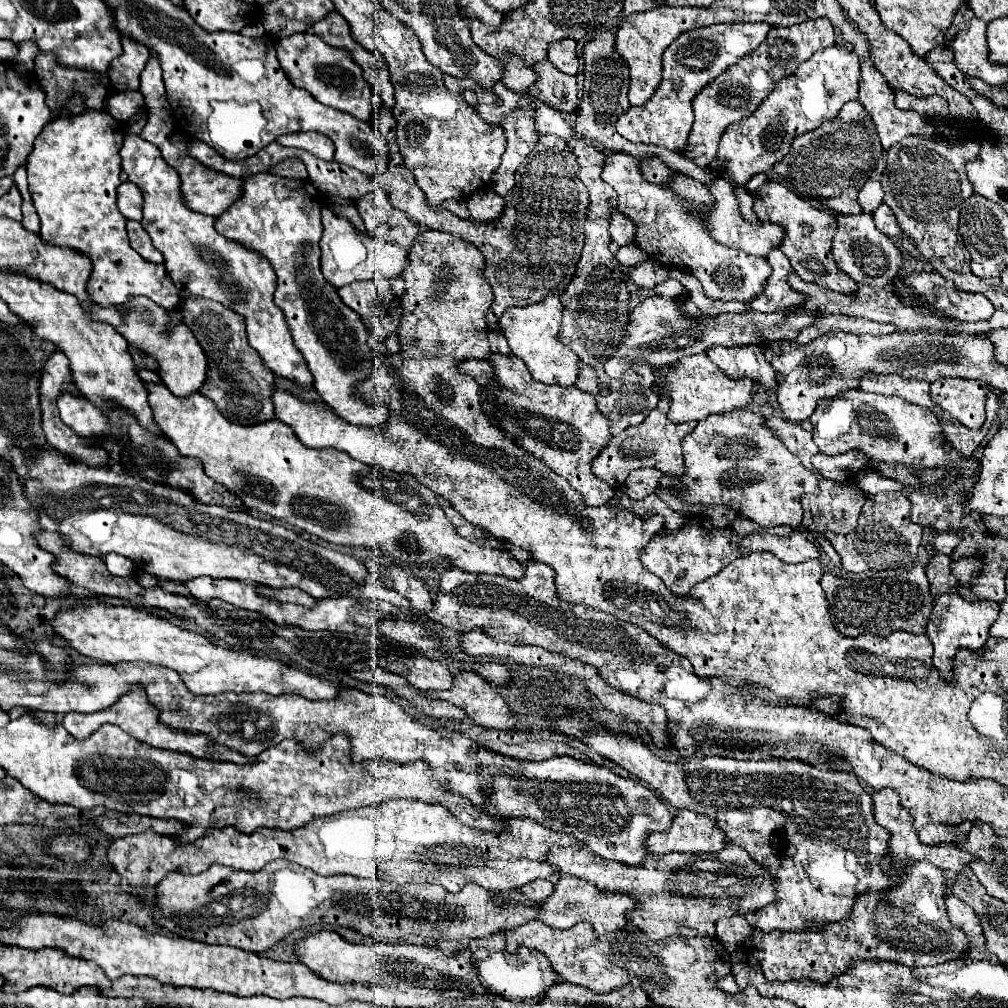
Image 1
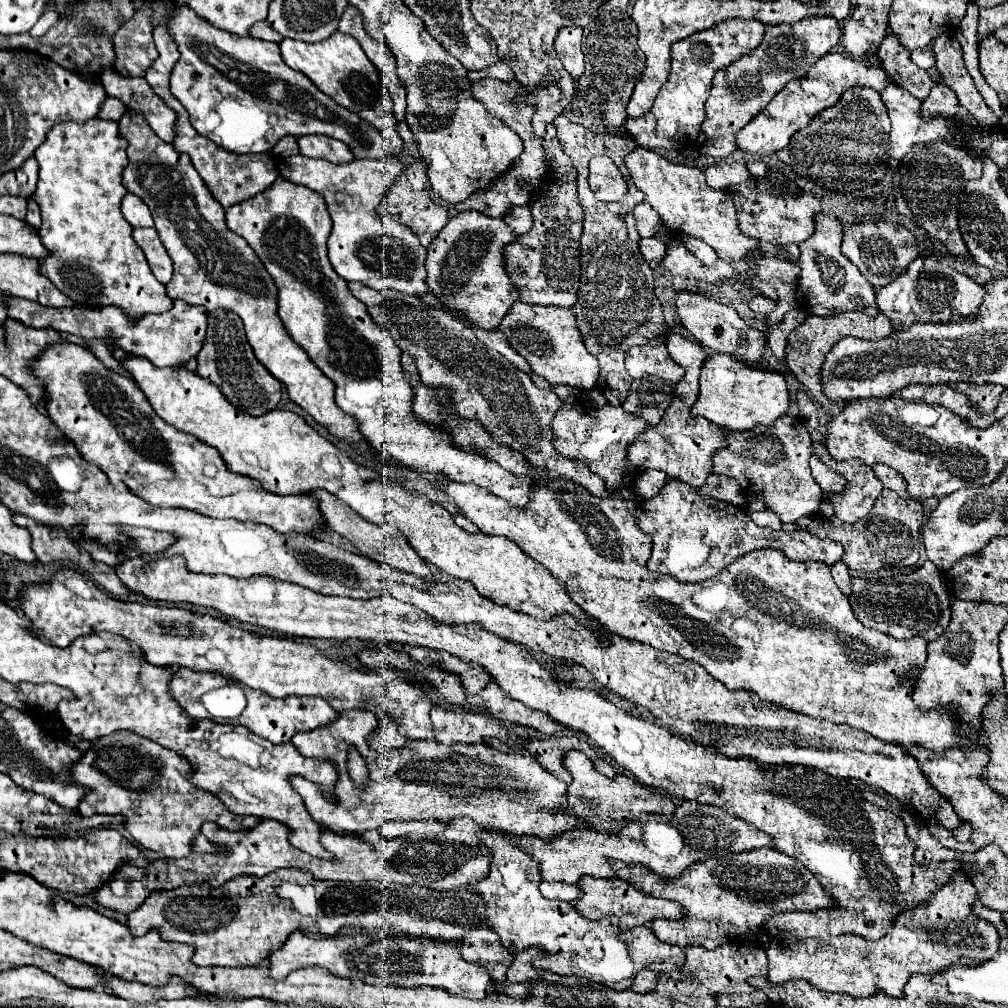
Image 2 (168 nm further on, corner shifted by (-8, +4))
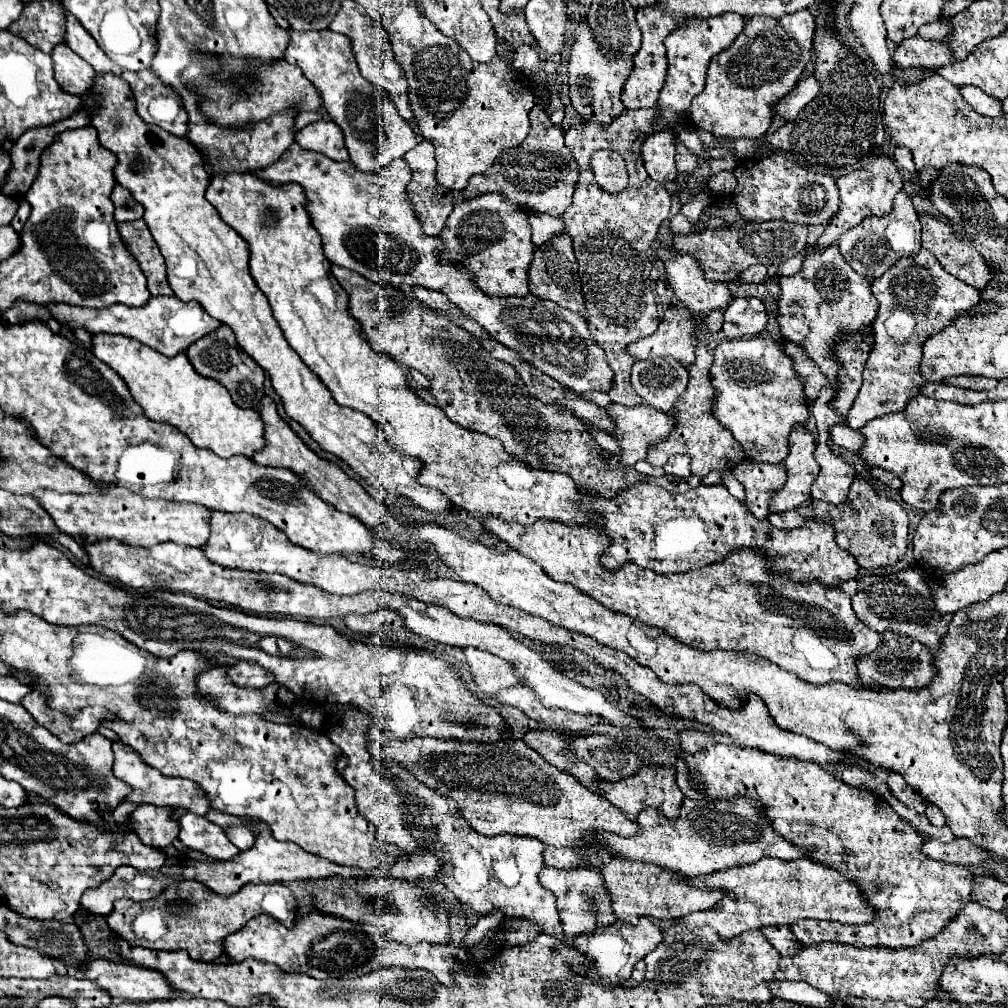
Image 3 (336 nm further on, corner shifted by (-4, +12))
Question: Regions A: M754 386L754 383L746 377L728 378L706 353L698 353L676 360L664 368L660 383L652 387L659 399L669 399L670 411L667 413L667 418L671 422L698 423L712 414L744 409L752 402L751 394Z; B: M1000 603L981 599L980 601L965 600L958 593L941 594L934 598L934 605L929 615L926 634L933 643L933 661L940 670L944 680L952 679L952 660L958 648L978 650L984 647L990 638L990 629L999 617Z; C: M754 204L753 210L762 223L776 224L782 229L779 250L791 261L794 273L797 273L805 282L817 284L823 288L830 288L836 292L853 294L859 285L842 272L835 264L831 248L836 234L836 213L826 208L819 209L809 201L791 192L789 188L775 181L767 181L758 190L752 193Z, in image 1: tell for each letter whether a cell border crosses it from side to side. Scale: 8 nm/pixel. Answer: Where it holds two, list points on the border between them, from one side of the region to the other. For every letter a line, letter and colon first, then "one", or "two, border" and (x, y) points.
A: one
B: one
C: one

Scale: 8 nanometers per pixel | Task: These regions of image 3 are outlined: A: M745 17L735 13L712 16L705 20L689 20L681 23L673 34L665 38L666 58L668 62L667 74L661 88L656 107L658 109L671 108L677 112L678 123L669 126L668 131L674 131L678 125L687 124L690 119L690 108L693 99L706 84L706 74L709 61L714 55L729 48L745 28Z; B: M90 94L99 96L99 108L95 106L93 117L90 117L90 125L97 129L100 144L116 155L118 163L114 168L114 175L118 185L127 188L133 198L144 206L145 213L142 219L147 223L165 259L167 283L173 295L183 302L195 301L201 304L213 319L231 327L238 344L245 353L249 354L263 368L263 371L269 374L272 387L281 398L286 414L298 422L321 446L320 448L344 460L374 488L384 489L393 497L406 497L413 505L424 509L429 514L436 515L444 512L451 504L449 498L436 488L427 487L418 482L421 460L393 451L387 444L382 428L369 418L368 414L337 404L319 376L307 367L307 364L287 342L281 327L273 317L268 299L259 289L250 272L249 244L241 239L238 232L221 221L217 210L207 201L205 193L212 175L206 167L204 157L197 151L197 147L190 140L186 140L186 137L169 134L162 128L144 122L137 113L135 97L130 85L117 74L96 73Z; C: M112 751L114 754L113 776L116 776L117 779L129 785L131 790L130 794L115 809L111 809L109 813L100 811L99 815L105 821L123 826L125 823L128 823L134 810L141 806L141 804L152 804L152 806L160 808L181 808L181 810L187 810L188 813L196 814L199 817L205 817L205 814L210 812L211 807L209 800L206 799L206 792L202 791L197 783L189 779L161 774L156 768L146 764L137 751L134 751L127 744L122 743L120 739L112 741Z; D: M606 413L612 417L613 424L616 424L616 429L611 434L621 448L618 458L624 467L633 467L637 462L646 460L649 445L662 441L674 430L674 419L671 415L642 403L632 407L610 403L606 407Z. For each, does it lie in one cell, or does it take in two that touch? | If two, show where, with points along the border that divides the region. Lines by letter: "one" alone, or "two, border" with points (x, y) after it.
A: one
B: one
C: one
D: one

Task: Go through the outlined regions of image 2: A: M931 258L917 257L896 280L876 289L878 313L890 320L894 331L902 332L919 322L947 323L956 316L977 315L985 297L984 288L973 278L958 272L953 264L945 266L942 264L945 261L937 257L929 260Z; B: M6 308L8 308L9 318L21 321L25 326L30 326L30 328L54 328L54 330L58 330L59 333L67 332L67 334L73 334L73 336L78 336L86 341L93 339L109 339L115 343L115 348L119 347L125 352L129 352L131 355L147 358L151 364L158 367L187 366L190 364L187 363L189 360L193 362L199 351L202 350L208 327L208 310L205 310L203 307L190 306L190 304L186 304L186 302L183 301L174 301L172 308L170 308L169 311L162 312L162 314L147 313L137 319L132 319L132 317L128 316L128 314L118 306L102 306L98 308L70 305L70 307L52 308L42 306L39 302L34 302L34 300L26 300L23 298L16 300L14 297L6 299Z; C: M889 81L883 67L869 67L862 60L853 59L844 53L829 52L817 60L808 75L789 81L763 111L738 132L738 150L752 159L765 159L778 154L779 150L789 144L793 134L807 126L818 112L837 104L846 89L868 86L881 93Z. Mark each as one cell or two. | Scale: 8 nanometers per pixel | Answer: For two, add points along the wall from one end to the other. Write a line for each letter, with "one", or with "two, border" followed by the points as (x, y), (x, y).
A: one
B: one
C: one

